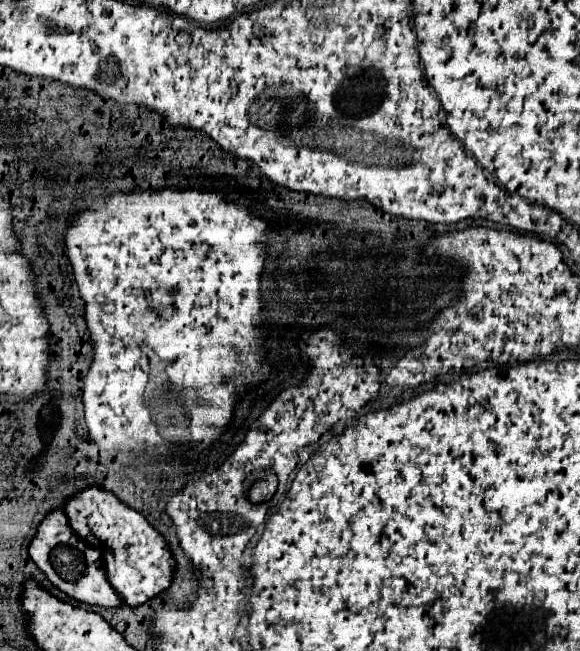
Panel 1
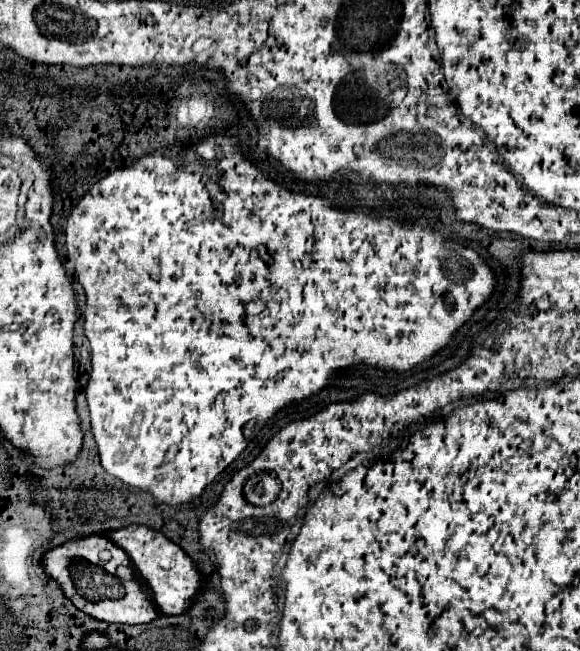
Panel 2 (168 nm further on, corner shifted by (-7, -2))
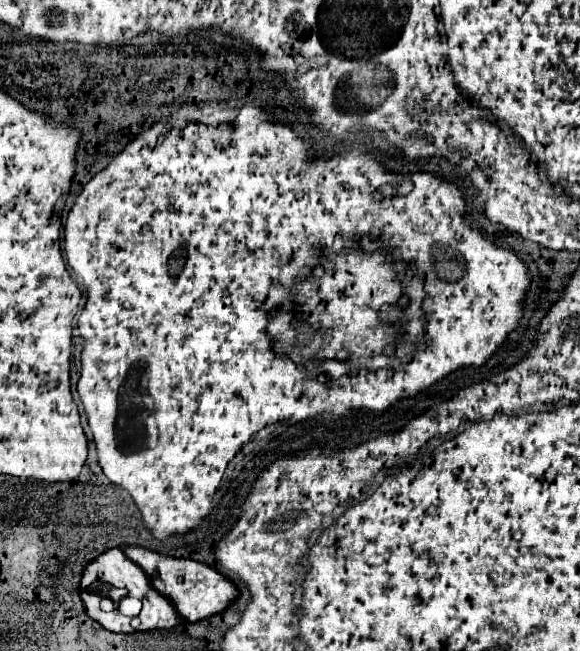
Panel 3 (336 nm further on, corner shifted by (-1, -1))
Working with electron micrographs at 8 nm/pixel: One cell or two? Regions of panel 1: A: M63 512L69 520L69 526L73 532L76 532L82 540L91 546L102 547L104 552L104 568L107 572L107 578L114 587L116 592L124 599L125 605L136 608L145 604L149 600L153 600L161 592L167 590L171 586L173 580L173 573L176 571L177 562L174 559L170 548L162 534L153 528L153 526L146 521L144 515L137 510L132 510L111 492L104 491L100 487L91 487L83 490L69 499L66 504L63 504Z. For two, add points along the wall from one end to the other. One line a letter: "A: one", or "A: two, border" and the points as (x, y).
A: one

